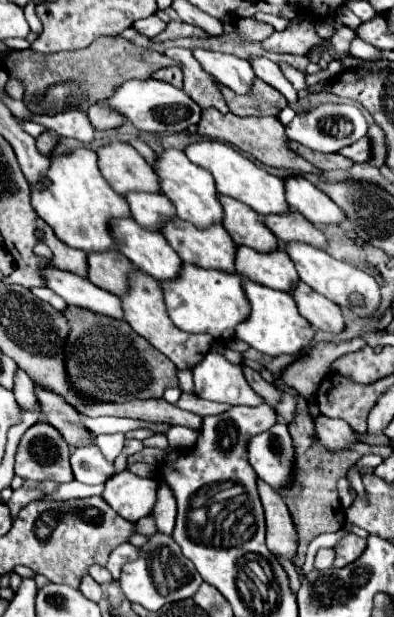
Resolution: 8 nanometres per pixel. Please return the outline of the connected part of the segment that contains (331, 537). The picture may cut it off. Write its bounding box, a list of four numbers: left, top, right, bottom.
[302,527,351,575]

